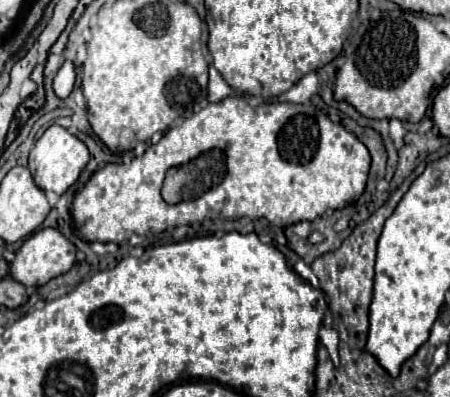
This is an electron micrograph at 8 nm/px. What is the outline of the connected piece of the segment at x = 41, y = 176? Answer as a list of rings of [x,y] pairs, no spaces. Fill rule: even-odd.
[[[51,125],[33,145],[31,155],[29,155],[29,169],[35,183],[41,189],[63,195],[79,179],[79,173],[85,169],[87,161],[89,161],[87,145],[79,137],[69,133],[65,127]]]

